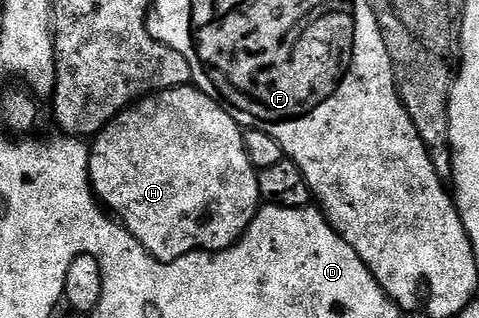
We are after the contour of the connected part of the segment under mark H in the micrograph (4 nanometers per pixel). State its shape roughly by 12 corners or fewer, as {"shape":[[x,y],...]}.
{"shape":[[159,89],[90,145],[94,196],[157,261],[262,201],[242,126]]}

